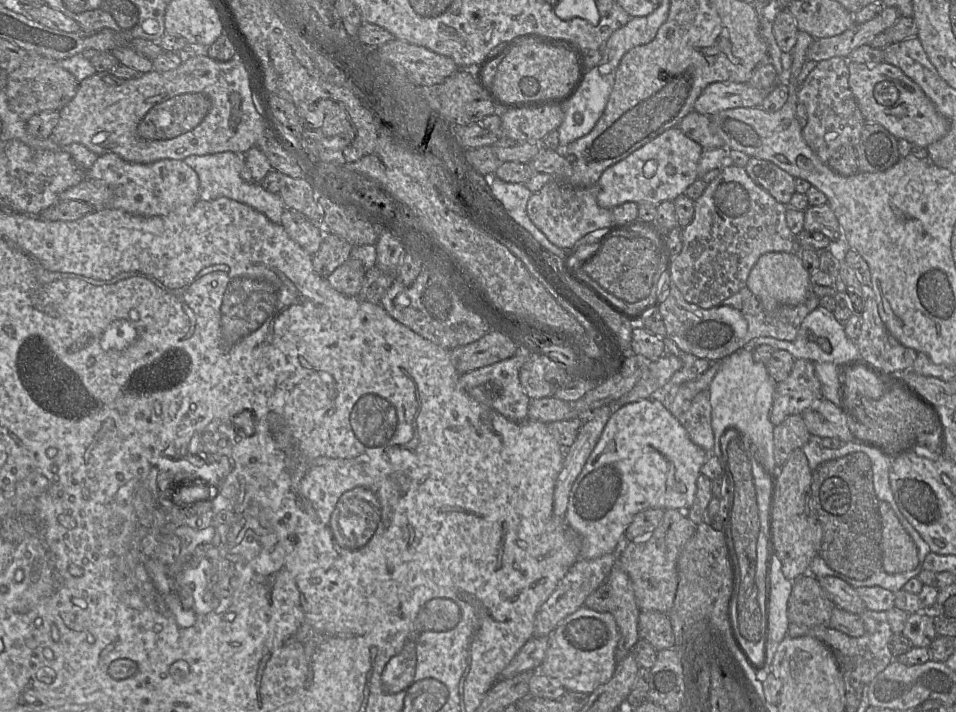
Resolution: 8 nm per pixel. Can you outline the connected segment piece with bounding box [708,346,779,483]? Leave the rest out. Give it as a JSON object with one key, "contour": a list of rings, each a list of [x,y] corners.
{"contour":[[[744,346],[729,356],[719,360],[719,369],[708,388],[711,404],[711,426],[714,434],[714,447],[710,454],[718,457],[721,463],[720,438],[726,428],[735,427],[741,433],[742,438],[748,438],[752,444],[752,455],[762,468],[770,474],[772,482],[776,479],[777,469],[774,459],[774,425],[771,423],[769,415],[773,403],[773,394],[775,391],[775,381],[769,375],[766,365],[757,362],[753,358],[753,350],[756,347]]]}

